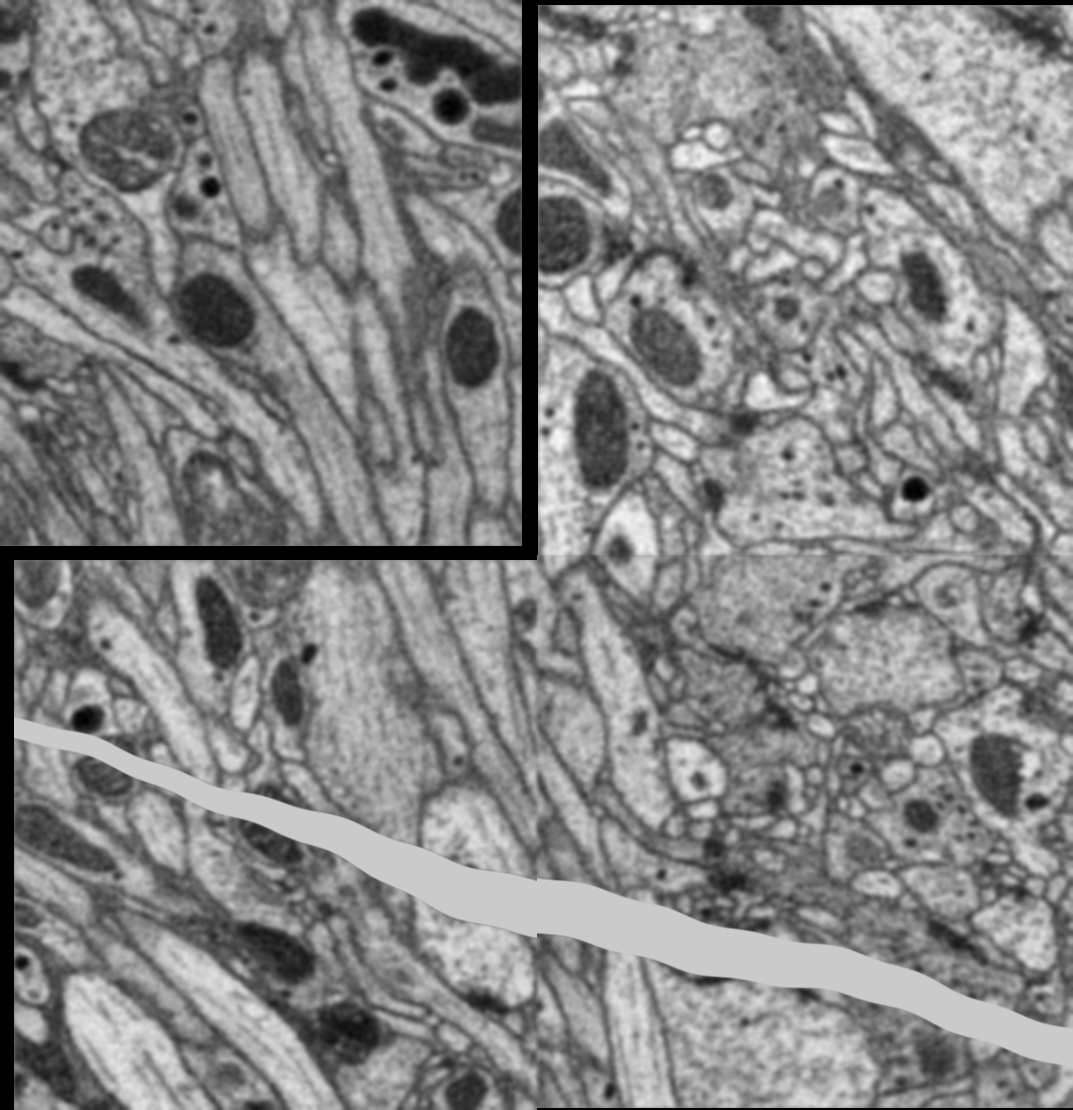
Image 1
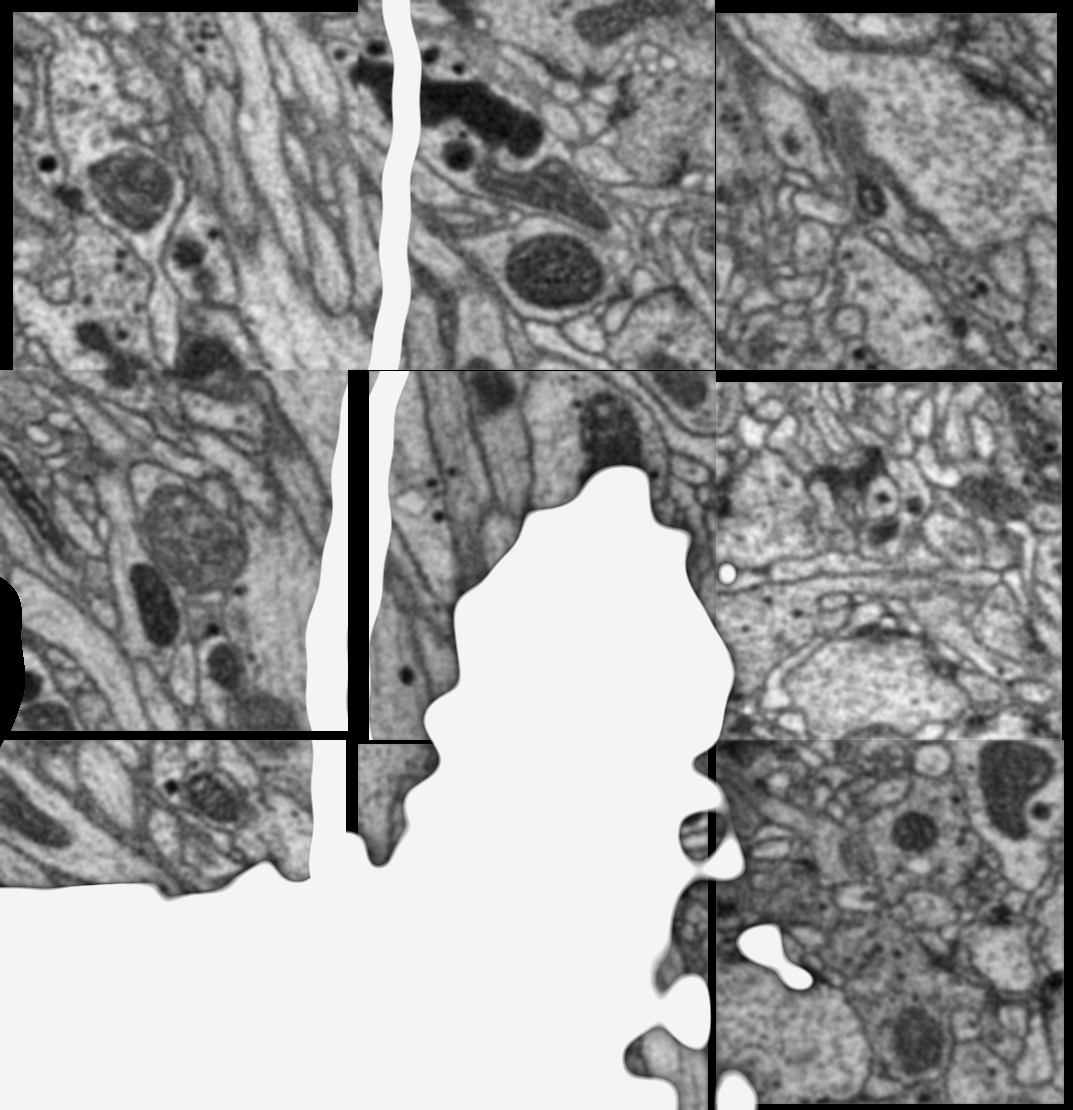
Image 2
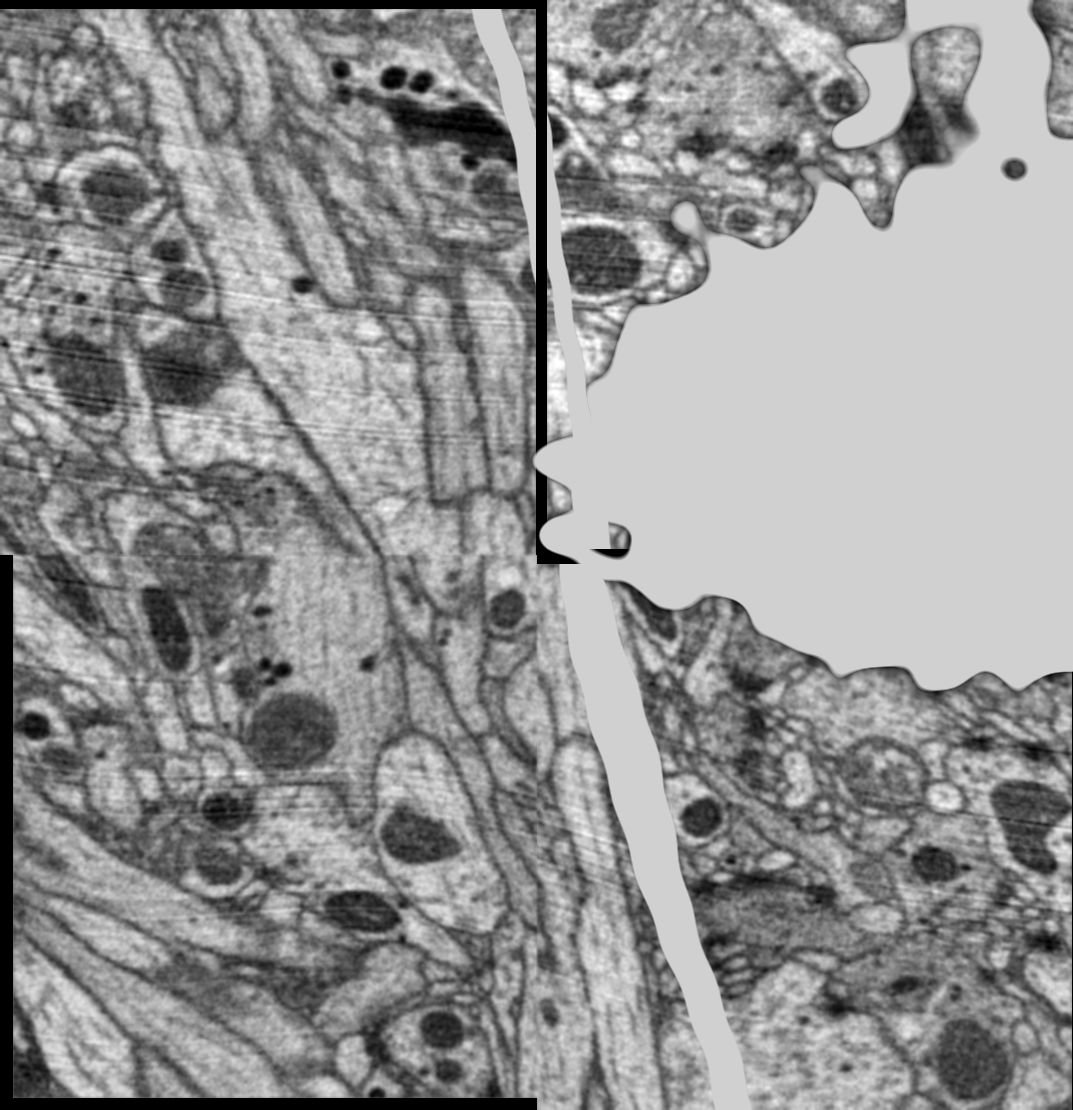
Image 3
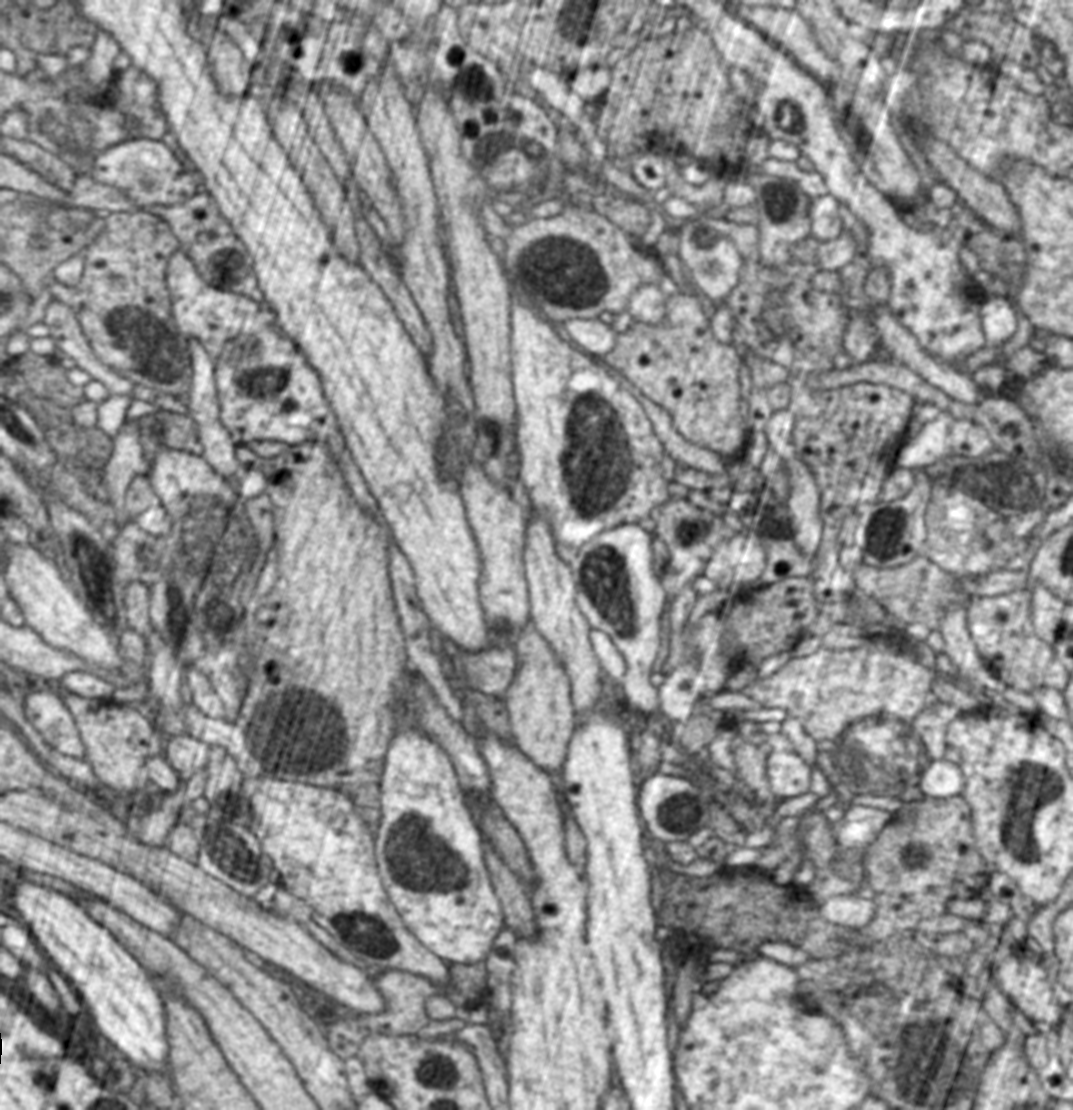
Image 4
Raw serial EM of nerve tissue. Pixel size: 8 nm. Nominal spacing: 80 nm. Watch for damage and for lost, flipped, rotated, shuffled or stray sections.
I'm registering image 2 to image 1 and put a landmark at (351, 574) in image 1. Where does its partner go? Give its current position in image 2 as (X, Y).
(289, 567)

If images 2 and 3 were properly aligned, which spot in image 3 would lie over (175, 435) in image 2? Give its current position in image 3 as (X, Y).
(158, 463)

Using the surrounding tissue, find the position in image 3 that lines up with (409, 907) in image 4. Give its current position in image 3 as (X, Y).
(409, 880)

